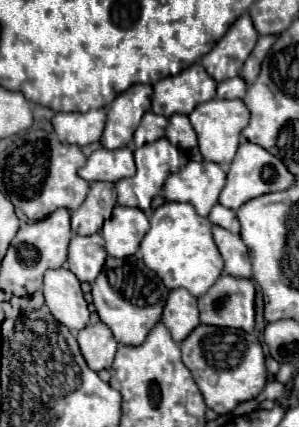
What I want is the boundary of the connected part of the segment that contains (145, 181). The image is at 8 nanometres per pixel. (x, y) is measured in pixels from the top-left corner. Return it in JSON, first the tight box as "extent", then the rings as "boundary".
{"extent":[116,138,182,210],"boundary":[[[160,138],[152,144],[136,148],[134,158],[136,174],[116,182],[118,204],[148,210],[152,198],[162,190],[164,180],[178,170],[178,166],[182,166],[180,154],[166,138]]]}

